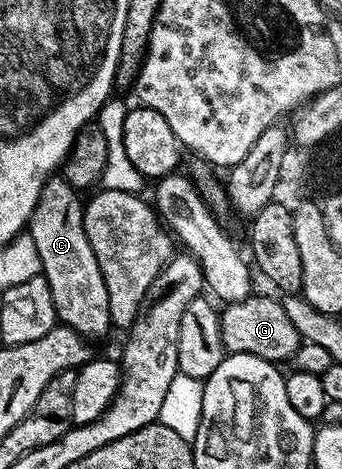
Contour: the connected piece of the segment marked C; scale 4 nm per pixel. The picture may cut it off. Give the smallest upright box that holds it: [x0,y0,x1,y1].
[27,173,113,341]

